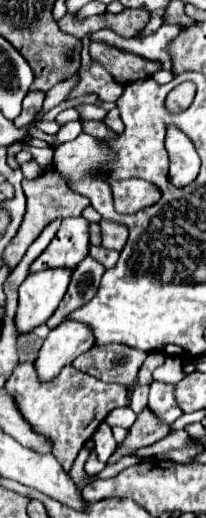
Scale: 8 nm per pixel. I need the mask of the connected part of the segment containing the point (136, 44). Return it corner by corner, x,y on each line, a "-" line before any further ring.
164,24
162,28
158,28
154,34
146,36
146,38
122,38
122,36
114,34
112,30
98,30
98,32
90,34
90,40
100,40
104,44
112,44
112,48
120,48
120,50
132,52
140,58
160,62
164,70
170,70
170,56
166,52
166,46
170,40
176,38
178,32
180,32
180,26

